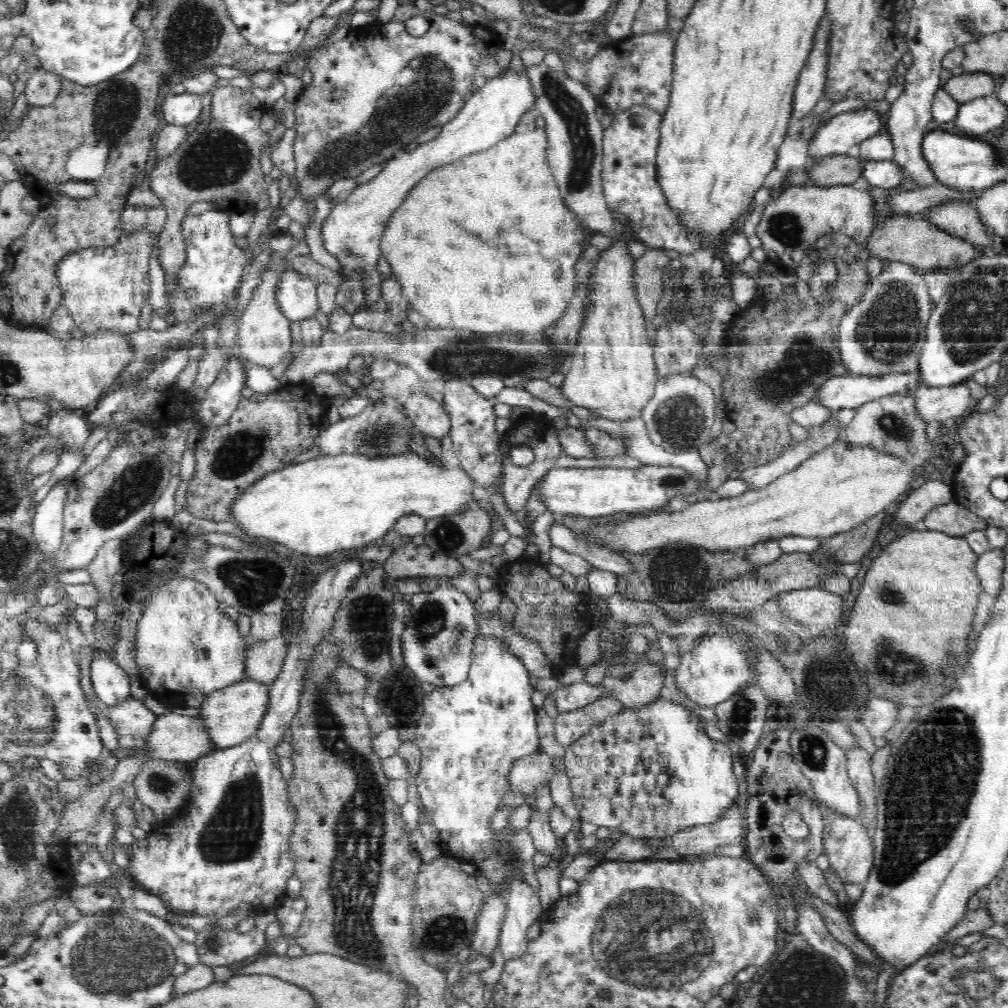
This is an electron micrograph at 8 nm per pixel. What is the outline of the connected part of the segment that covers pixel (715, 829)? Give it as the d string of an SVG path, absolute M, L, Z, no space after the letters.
M738 803L733 804L718 822L706 827L694 827L674 835L669 844L681 856L714 852L716 846L741 844L743 838L742 815L738 815Z

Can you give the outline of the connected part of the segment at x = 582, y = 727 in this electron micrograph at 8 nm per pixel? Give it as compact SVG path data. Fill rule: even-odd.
M610 696L588 704L584 708L559 713L554 718L556 741L564 746L572 744L592 725L599 723L604 717L617 713L622 707L624 706L616 698Z

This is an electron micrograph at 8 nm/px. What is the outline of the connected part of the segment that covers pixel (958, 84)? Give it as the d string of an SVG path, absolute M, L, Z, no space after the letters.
M962 73L953 76L946 82L944 90L958 103L968 103L972 100L995 95L994 78L990 73Z

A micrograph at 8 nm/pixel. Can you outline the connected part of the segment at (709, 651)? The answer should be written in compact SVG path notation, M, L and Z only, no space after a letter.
M729 632L711 634L710 636L700 638L680 654L680 663L678 667L675 668L676 686L688 699L688 702L692 702L692 704L696 704L696 706L702 706L702 708L712 709L718 706L718 704L729 700L733 695L736 695L738 691L742 691L746 687L758 682L750 666L748 659L749 653L746 653L746 647L744 647L744 643L747 639L745 638L743 640L743 635L746 636L746 634L741 634L739 638L737 634L729 634Z

